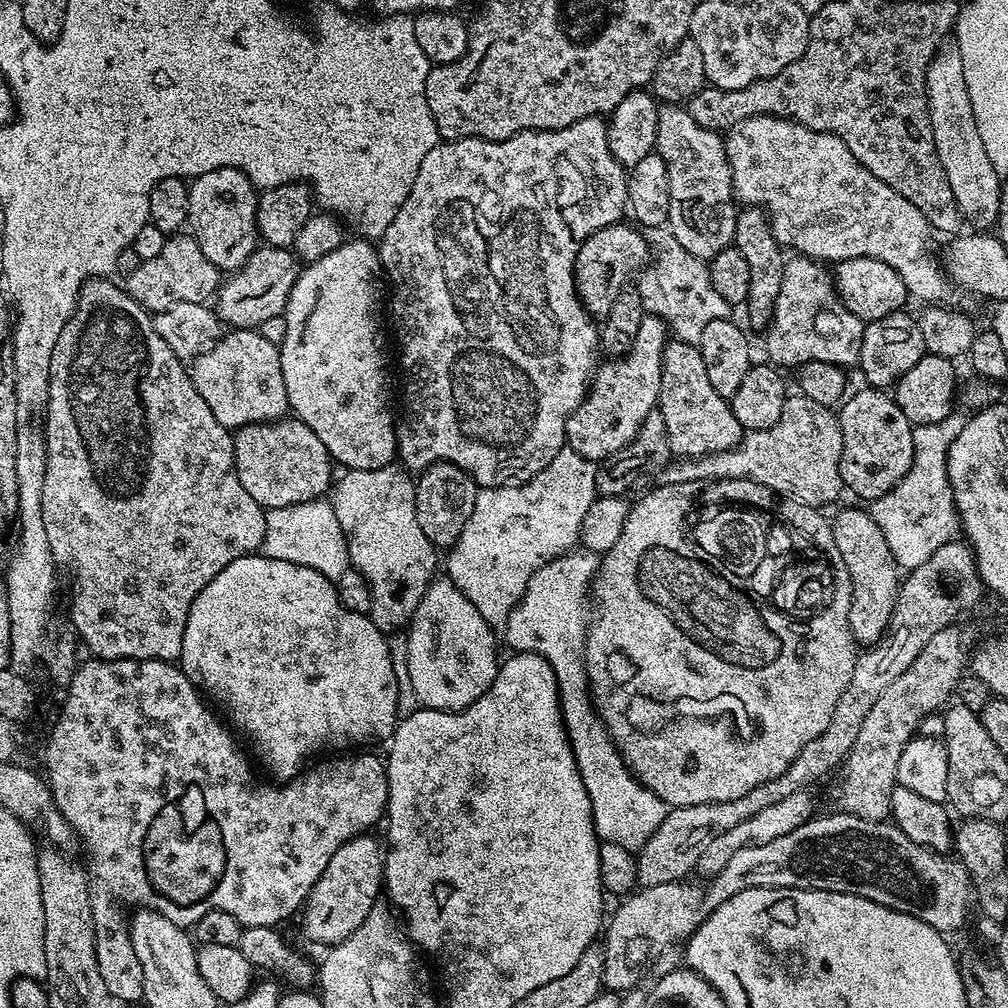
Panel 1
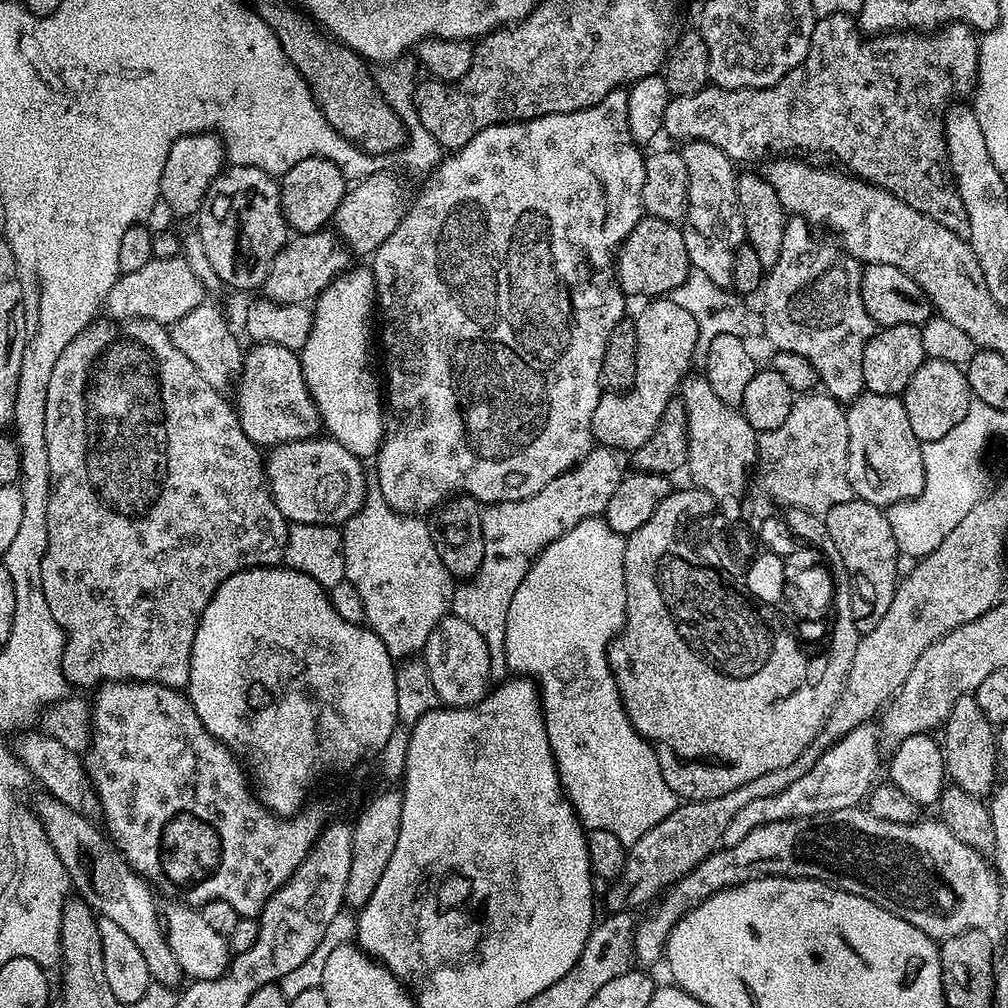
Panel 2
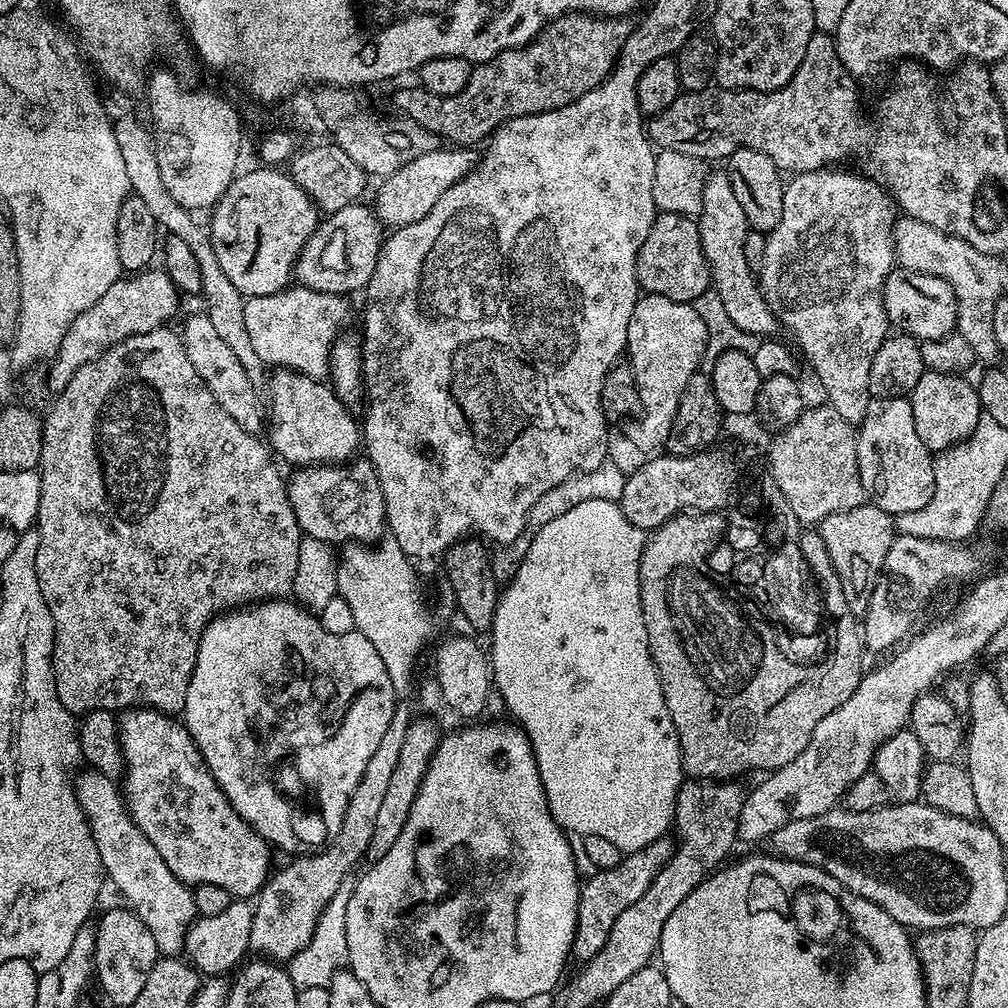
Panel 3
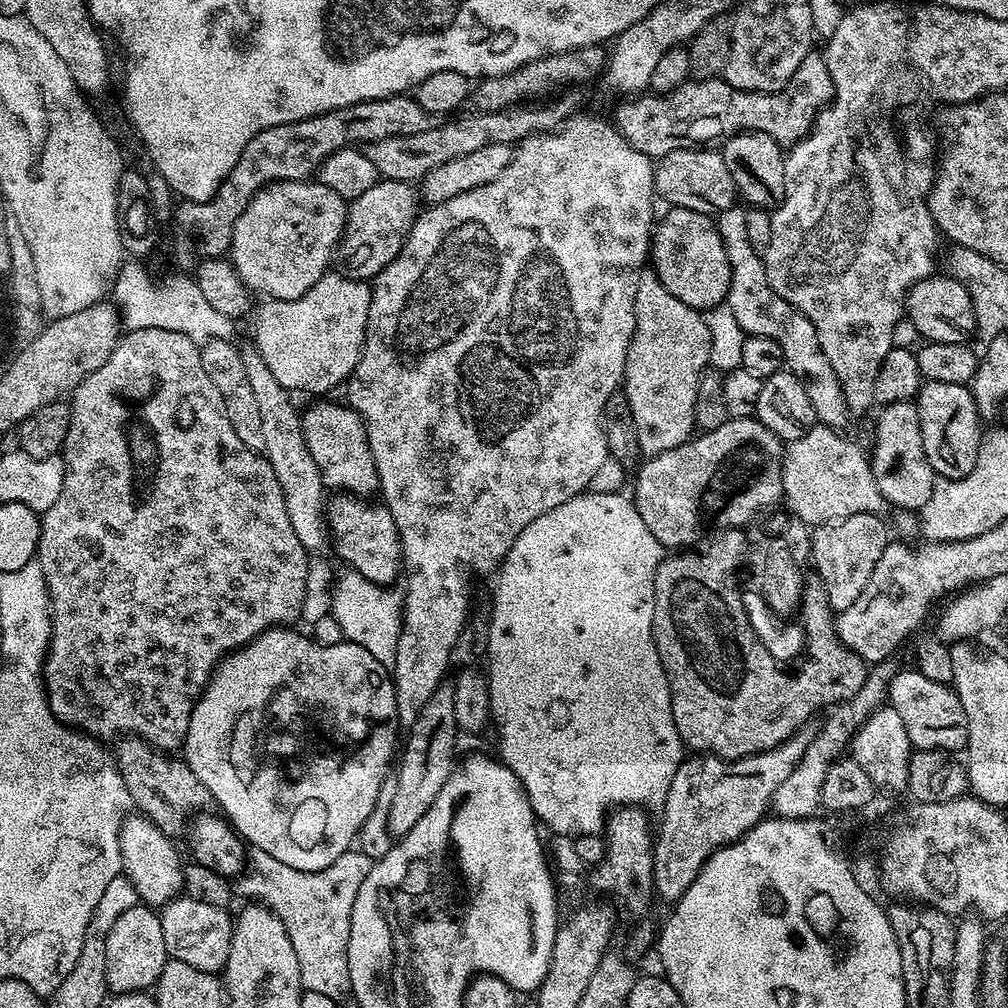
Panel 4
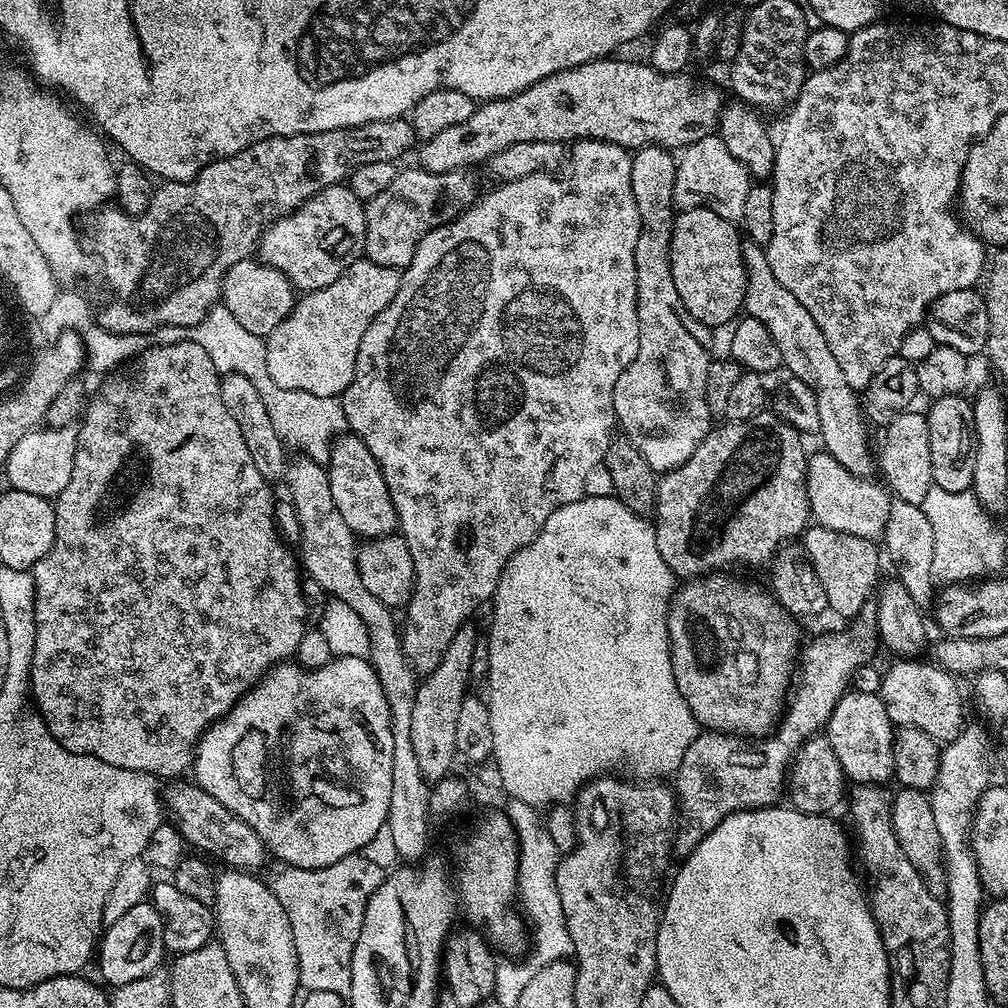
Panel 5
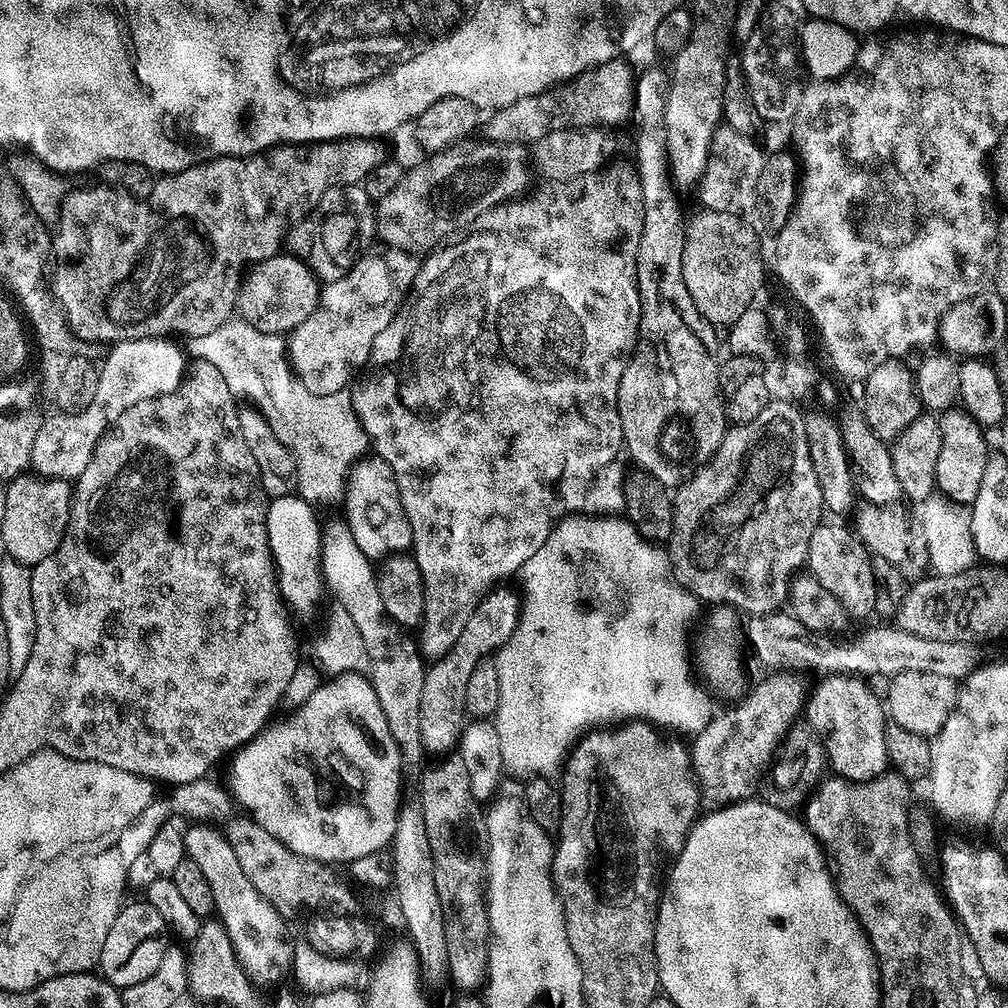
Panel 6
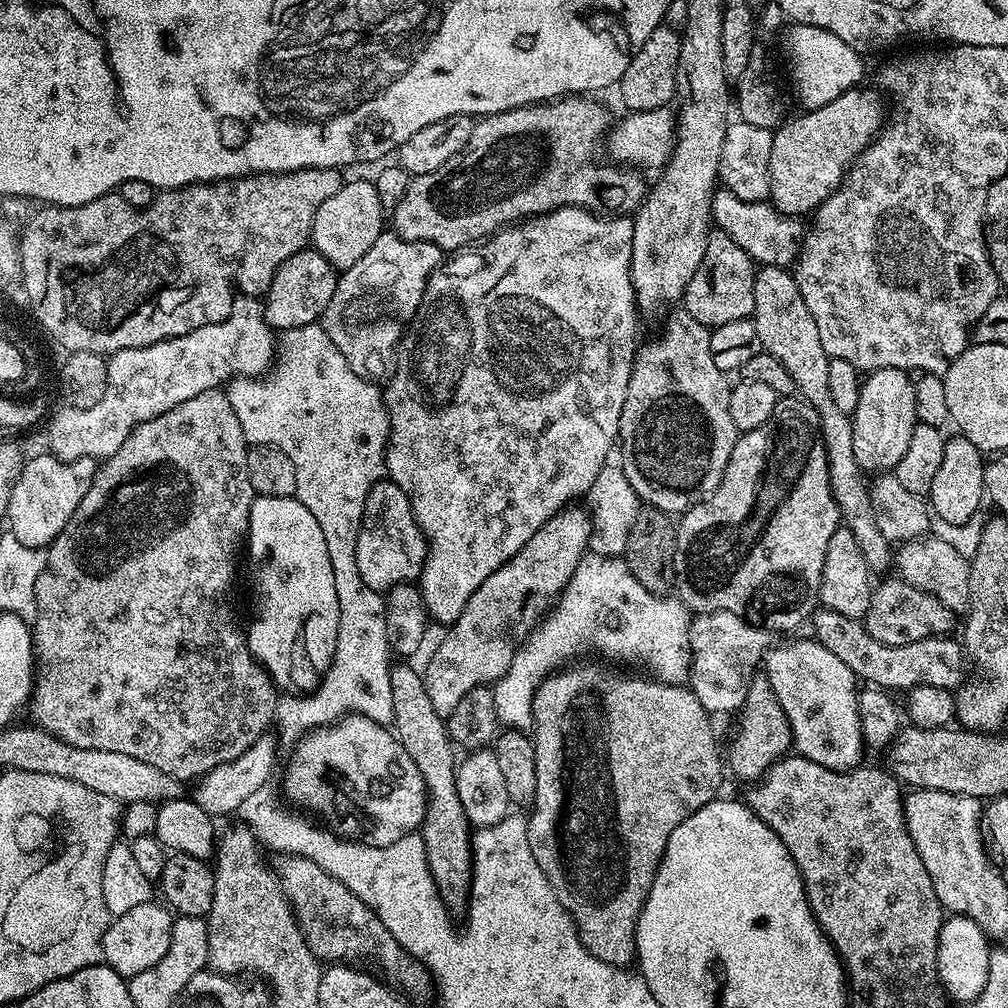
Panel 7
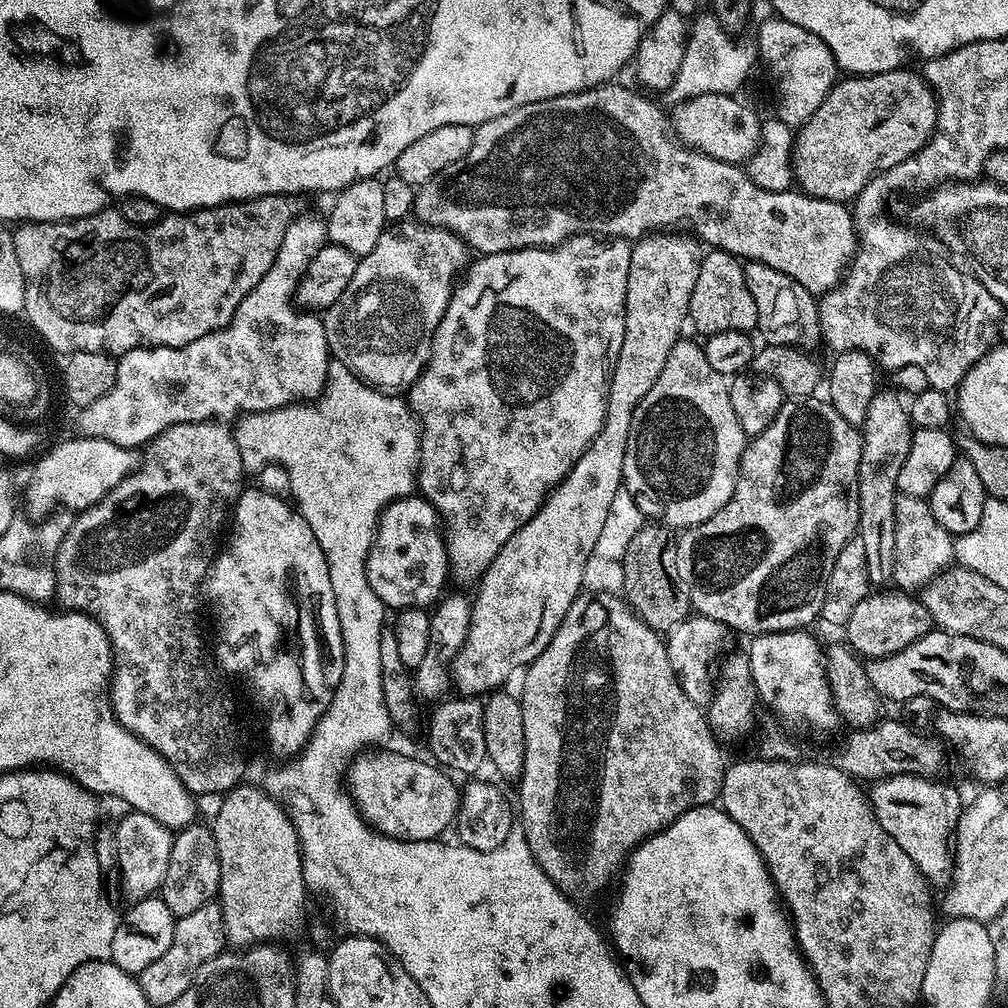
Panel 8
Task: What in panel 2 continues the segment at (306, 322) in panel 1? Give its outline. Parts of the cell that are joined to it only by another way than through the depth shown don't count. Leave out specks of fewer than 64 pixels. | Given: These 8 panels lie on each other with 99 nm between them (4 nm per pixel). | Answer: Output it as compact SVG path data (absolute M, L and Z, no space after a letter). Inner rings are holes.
M349 267L347 270L341 272L335 280L332 280L330 282L330 286L326 286L324 289L322 289L322 291L320 291L320 295L316 297L314 301L314 311L312 312L312 329L306 338L306 342L302 347L300 347L300 349L298 349L304 381L310 390L310 394L314 398L316 408L320 411L321 425L323 425L323 427L326 429L326 432L328 428L327 435L331 437L331 439L337 440L337 442L342 446L346 446L346 450L350 450L350 454L354 454L355 456L361 458L367 458L367 456L368 458L375 457L376 451L380 449L382 434L384 433L384 404L382 403L382 384L378 379L378 376L378 381L376 381L376 376L374 373L372 373L371 366L368 365L368 363L370 363L372 360L372 340L374 344L374 309L376 307L376 279L372 276L371 267Z

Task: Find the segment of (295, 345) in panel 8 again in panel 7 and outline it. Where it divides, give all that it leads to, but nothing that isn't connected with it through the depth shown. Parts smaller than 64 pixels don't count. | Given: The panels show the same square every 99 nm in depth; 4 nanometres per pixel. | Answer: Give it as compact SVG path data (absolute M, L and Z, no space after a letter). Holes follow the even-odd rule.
M243 294L237 295L236 301L232 303L232 313L226 319L217 324L207 324L193 332L187 332L185 336L175 336L169 340L163 340L157 344L151 344L145 348L127 348L121 352L111 353L108 360L108 381L106 382L106 394L102 394L102 402L94 402L94 406L89 408L74 408L74 407L57 407L51 413L48 424L48 444L51 455L57 456L60 460L77 460L78 458L86 458L91 456L93 458L107 458L112 456L118 450L118 446L122 446L122 442L126 440L128 435L132 433L133 428L137 428L142 422L146 422L150 418L158 418L158 414L166 414L166 410L170 410L174 406L178 406L182 402L186 402L190 398L194 398L198 394L202 394L211 388L220 388L227 385L228 381L235 376L251 376L253 378L260 378L271 369L274 363L274 348L272 352L272 336L274 330L264 320L262 315L262 304L259 299L245 296Z

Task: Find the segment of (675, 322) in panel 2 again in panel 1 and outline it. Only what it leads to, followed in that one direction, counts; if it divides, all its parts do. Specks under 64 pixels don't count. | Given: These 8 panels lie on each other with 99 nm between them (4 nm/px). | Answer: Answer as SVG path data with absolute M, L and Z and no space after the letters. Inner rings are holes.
M647 314L642 318L638 338L634 338L631 350L619 358L605 359L595 369L588 395L568 416L567 447L588 460L603 462L619 454L631 442L644 419L657 407L662 382L662 358L669 339L669 327L662 318Z

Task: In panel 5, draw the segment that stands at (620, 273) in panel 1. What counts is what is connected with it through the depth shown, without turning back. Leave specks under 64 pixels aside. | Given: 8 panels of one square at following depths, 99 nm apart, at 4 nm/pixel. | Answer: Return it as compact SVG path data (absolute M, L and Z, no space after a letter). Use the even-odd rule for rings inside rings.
M685 208L672 221L670 274L674 274L674 290L678 290L678 298L682 298L686 310L690 310L690 314L694 314L694 318L709 330L735 321L741 315L748 281L743 249L741 229L733 221L718 218L718 214L709 208Z

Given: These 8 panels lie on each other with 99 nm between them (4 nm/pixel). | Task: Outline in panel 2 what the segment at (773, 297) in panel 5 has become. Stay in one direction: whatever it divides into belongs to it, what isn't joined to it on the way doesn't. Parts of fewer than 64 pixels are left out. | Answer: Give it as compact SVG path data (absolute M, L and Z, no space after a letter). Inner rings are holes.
M701 140L687 141L682 155L688 167L688 211L682 221L686 254L695 271L706 274L715 286L731 289L734 258L746 242L736 189L737 165L718 146Z

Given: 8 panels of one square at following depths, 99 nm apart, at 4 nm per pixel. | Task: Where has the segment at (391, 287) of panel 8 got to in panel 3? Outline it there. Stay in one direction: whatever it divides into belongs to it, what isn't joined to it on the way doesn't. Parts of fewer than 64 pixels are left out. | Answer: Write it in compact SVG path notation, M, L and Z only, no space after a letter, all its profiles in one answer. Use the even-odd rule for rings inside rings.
M289 286L265 296L247 297L244 301L246 330L258 358L273 369L301 372L315 380L324 380L329 375L332 345L345 331L344 323L348 320L346 301L338 294L299 286Z

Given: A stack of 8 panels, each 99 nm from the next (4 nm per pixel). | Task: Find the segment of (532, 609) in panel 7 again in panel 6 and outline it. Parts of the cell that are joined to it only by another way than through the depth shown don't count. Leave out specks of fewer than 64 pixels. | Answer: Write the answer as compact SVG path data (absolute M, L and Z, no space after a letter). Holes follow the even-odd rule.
M497 586L483 596L474 614L470 614L470 619L466 621L466 626L462 626L462 634L458 634L454 646L450 646L450 650L446 650L439 660L427 665L422 682L421 742L429 751L444 752L457 747L466 723L464 695L470 674L474 674L481 660L487 660L499 652L510 634L514 634L516 623L520 620L521 597L504 587L508 586Z

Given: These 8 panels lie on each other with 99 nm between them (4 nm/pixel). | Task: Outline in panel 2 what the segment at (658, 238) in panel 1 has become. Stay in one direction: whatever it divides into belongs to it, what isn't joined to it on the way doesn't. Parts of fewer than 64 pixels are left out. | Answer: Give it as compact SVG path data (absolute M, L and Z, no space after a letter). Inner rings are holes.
M698 271L689 273L686 282L670 293L670 298L682 307L682 310L689 311L698 322L700 332L698 342L695 343L695 354L692 356L692 365L695 369L702 370L706 364L706 354L709 353L710 344L720 334L731 334L735 337L742 337L745 340L751 338L761 339L764 336L764 316L759 310L752 310L741 301L737 293L715 286L714 282L707 278L706 274Z

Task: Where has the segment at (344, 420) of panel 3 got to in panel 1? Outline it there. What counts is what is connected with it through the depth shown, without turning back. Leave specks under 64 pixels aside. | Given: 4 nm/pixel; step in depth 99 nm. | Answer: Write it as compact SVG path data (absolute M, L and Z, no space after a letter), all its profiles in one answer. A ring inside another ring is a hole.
M237 328L225 331L210 351L191 361L190 375L206 406L214 410L214 418L229 430L289 415L280 349L258 330Z

